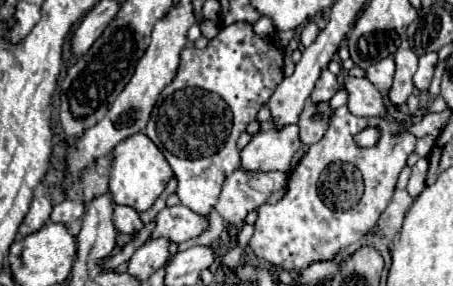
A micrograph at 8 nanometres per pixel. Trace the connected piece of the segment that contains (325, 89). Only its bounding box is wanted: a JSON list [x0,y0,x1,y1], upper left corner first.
[311,70,341,102]

